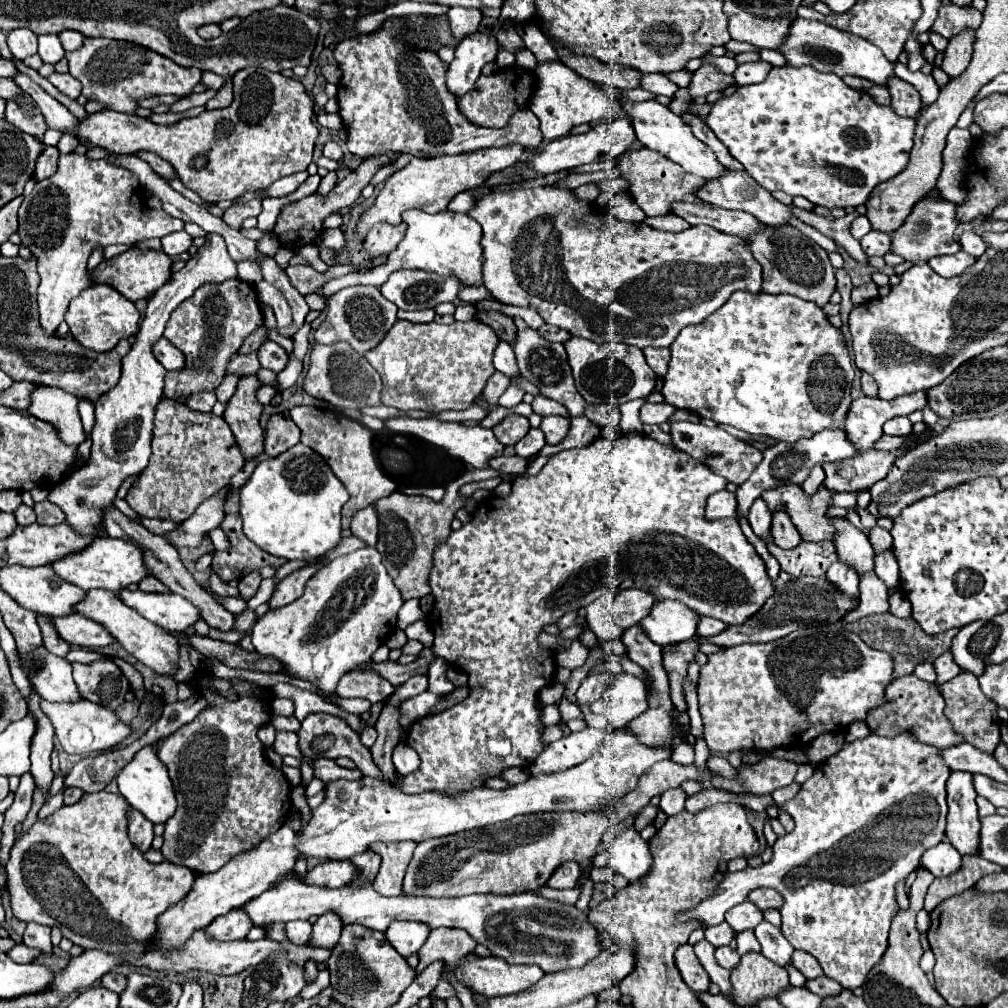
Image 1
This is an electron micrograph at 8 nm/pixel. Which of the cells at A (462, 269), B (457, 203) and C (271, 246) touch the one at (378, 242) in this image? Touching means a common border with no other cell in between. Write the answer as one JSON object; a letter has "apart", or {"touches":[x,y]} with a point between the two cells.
{"A":{"touches":[401,239]},"B":"apart","C":"apart"}

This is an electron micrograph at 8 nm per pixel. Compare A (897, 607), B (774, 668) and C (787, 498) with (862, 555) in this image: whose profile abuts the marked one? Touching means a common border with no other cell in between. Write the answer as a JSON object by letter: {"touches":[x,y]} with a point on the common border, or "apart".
{"A":"apart","B":"apart","C":{"touches":[835,528]}}

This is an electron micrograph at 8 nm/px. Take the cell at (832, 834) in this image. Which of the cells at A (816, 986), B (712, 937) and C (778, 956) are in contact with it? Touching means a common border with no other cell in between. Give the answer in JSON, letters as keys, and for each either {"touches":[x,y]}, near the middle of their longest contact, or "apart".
{"A":{"touches":[835,980]},"B":{"touches":[713,925]},"C":{"touches":[786,939]}}

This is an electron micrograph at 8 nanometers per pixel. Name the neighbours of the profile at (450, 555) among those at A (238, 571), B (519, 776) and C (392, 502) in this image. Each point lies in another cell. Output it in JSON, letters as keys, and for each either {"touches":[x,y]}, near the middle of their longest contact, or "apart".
{"A":"apart","B":{"touches":[511,767]},"C":{"touches":[432,560]}}

